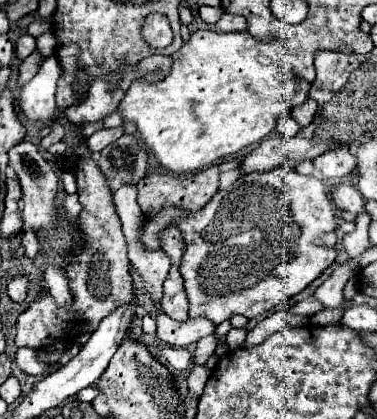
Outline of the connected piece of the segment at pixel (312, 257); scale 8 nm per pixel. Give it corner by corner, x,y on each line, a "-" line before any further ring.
278,167
268,173
248,173
234,181
230,187
220,189
200,211
184,213
180,209
164,209
152,221
144,225
144,245
148,249
158,249
158,233
168,223
176,223
188,243
182,257
180,273
184,279
184,289
188,293
190,317
206,317
212,323
222,323
234,313
246,319
258,317
264,311
280,305
282,301
294,297
304,287
308,287
328,265
336,261
334,247
316,245
316,239
336,229
336,207
332,201
332,189
326,181
314,175
300,175
292,167

